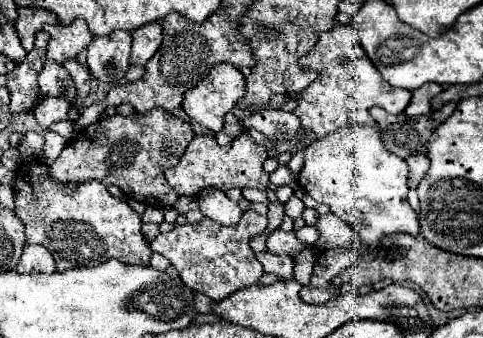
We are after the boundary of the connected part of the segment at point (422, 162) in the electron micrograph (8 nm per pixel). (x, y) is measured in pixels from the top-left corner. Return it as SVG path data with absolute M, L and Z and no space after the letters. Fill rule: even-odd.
M418 154L418 156L410 156L410 158L406 158L406 162L408 162L408 166L410 166L408 186L410 186L410 188L416 188L416 186L418 186L418 182L424 178L426 170L430 168L430 160L428 160L426 156Z

